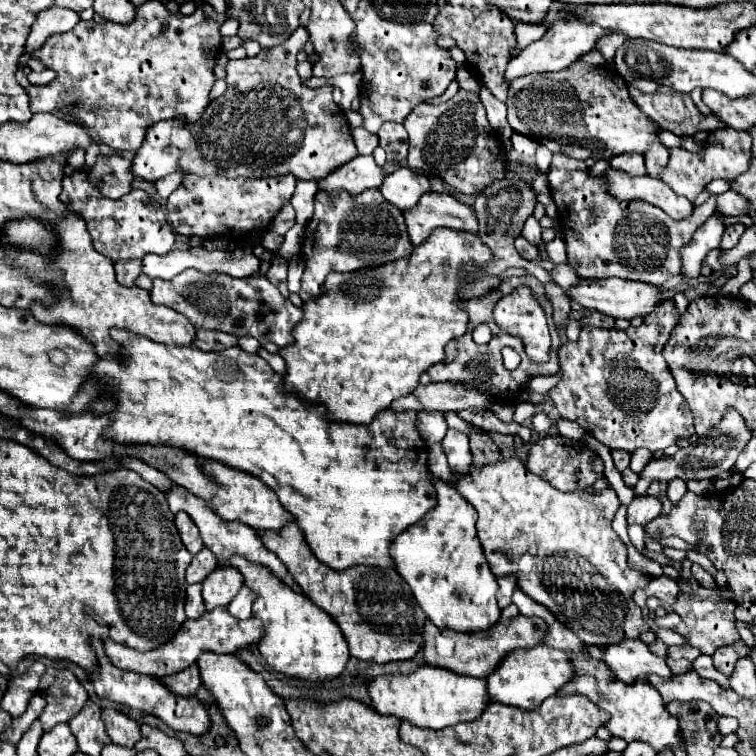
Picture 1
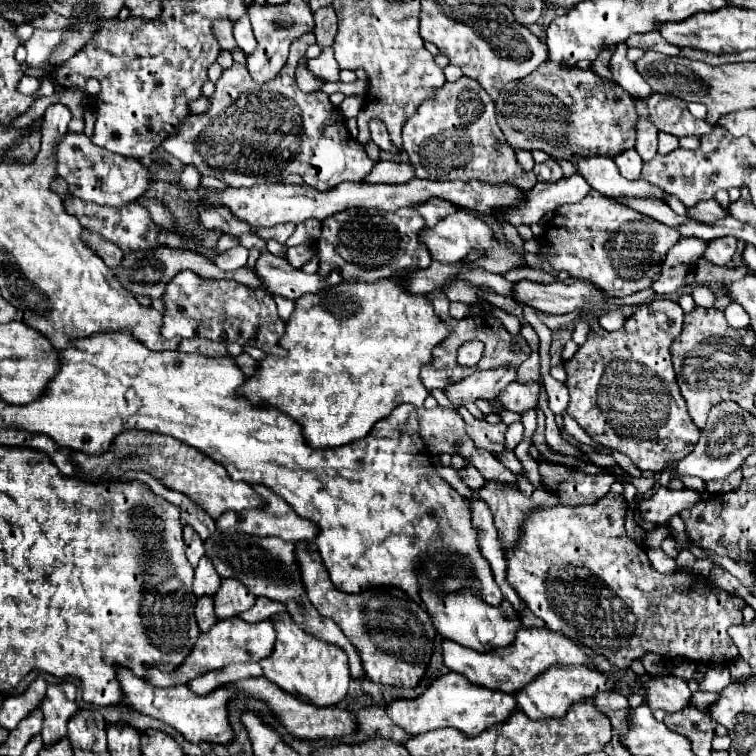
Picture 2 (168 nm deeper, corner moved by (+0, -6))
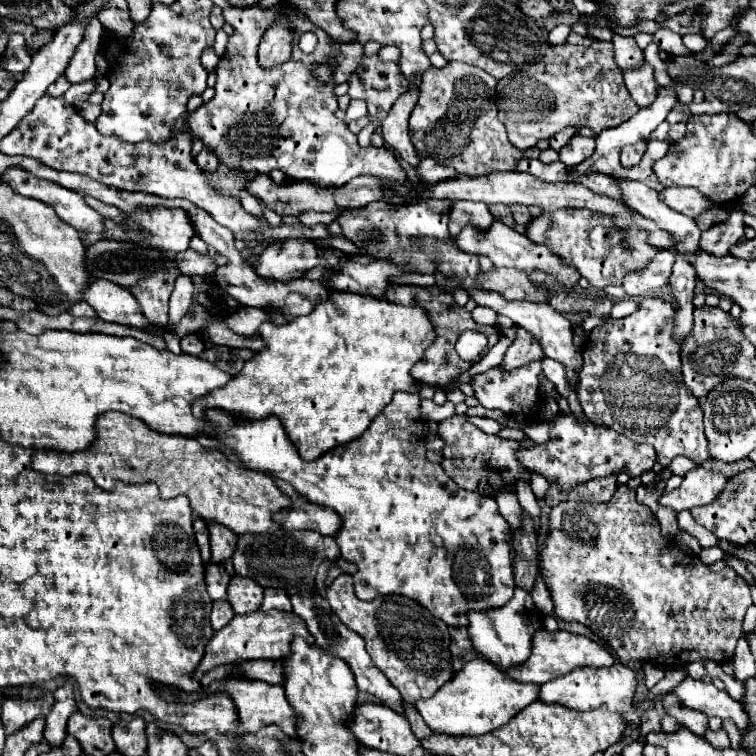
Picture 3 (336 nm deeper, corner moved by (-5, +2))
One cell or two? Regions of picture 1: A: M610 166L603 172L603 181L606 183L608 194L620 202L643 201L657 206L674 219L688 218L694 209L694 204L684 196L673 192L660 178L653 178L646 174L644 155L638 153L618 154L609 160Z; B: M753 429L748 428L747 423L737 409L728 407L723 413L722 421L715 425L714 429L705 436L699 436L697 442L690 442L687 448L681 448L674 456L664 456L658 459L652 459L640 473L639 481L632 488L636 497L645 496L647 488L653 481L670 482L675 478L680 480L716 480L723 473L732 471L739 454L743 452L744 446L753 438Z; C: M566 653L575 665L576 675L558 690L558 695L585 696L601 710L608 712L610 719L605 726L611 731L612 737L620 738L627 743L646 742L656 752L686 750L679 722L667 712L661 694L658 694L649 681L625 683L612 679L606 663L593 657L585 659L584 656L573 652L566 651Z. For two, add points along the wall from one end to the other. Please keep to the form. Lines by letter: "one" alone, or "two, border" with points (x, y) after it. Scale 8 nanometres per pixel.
A: two, border (610, 166), (631, 175), (642, 175), (645, 173)
B: one
C: one

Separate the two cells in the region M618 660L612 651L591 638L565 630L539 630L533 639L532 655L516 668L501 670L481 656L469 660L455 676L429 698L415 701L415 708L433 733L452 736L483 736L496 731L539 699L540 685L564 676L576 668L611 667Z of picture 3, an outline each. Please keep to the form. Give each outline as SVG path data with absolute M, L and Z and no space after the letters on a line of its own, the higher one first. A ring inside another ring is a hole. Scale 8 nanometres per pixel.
M546 629L539 630L533 639L532 655L528 660L516 668L508 668L507 674L514 680L522 683L545 684L549 680L555 680L559 676L564 676L568 672L575 671L576 668L592 667L604 668L611 667L618 660L612 651L606 646L601 645L591 638L571 634L565 630L551 632Z
M481 656L469 660L455 676L429 698L415 701L415 708L433 733L452 736L483 736L496 731L539 699L540 686L514 680L507 671Z

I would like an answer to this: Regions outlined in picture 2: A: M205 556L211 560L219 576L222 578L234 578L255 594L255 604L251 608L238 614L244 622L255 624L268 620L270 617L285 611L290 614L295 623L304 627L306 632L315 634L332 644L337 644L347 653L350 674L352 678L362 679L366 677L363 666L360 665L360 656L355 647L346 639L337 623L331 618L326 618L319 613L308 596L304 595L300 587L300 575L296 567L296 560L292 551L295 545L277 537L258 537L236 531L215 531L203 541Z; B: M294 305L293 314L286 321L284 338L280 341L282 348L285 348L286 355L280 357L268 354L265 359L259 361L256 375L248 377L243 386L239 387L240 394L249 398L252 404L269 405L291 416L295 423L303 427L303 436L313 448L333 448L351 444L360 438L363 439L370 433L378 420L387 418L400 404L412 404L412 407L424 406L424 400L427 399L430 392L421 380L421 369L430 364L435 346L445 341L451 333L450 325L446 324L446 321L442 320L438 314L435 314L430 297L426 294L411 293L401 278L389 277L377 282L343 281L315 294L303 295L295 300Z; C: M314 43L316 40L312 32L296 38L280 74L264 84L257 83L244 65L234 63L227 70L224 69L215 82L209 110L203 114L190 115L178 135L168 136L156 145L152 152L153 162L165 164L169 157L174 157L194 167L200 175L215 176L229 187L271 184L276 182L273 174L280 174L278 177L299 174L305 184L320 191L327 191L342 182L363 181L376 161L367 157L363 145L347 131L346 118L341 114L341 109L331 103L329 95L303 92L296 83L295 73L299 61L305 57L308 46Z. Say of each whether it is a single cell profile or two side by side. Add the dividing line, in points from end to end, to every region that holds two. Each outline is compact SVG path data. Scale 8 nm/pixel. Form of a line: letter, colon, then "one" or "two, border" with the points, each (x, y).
A: two, border (256, 597), (260, 595), (271, 597), (280, 601), (286, 610)
B: one
C: one

